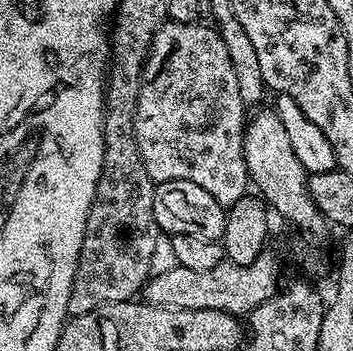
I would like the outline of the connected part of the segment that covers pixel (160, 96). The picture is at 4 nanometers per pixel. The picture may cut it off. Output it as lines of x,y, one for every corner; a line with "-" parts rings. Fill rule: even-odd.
162,22
153,34
145,68
141,71
142,84
133,109
133,135
143,168
154,183
171,180
191,180
219,200
223,207
234,206
246,197
245,186
250,185
247,164
243,156
243,140
247,125
247,105
240,96
239,82
228,56
227,45
212,25
196,22

